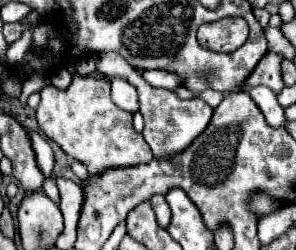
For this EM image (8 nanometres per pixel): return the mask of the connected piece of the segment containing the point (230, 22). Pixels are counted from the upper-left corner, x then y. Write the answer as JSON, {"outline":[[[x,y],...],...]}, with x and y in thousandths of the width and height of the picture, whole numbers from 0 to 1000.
{"outline":[[[760,68],[760,76],[679,100],[672,132],[666,132],[666,156],[672,156],[679,188],[774,212],[787,196],[807,196],[828,172],[834,116],[841,108],[821,76]]]}

